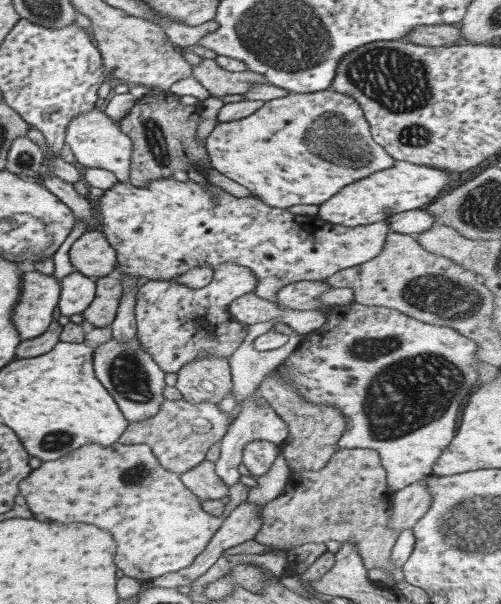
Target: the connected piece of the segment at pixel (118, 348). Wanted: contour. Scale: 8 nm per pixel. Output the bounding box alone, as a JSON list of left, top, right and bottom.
[93,335,166,422]

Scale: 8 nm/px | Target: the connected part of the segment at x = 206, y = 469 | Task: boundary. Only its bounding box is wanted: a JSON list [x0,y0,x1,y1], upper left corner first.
[180,460,228,501]

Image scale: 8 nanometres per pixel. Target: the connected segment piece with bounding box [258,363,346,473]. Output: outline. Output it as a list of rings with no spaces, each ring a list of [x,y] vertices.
[[[282,363],[268,372],[258,388],[258,393],[264,397],[281,420],[287,423],[288,437],[282,442],[284,460],[290,468],[290,472],[300,470],[317,471],[324,468],[332,455],[338,450],[338,441],[346,431],[346,415],[328,403],[312,403],[306,401],[294,383],[278,370],[282,370]]]

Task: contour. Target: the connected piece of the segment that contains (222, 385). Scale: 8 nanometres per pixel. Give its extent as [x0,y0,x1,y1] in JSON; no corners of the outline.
[176,354,233,404]

